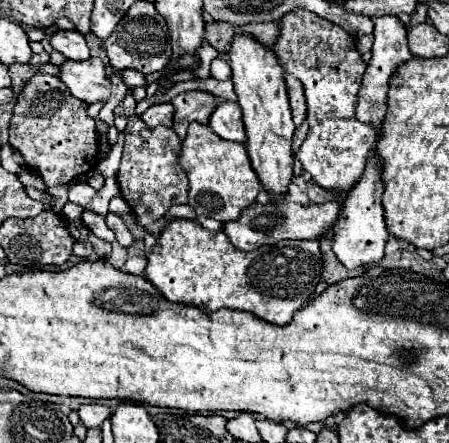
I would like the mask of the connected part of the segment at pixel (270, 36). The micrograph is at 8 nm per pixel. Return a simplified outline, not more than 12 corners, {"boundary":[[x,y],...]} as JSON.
{"boundary":[[249,23],[243,33],[251,33],[263,45],[273,47],[277,23]]}

